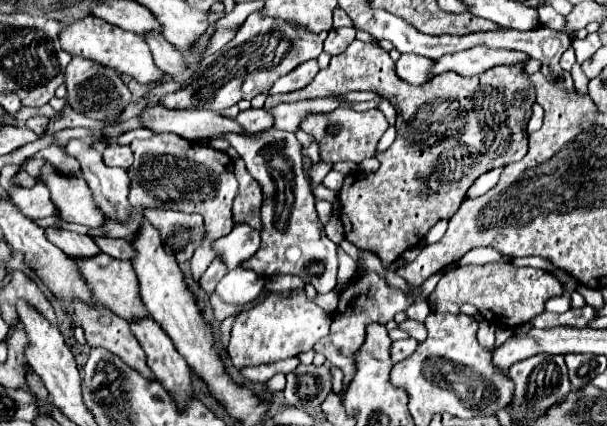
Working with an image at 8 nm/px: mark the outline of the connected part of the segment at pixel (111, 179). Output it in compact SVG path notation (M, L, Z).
M73 139L67 143L67 153L69 155L75 155L81 163L81 171L83 171L83 177L87 181L87 185L91 187L93 191L93 199L95 203L99 205L99 209L109 217L109 219L119 219L121 223L129 223L131 221L131 213L135 211L131 207L131 203L127 201L127 195L129 195L129 175L125 169L119 169L119 167L107 167L101 159L101 153L89 143L89 141L81 141L81 139Z

